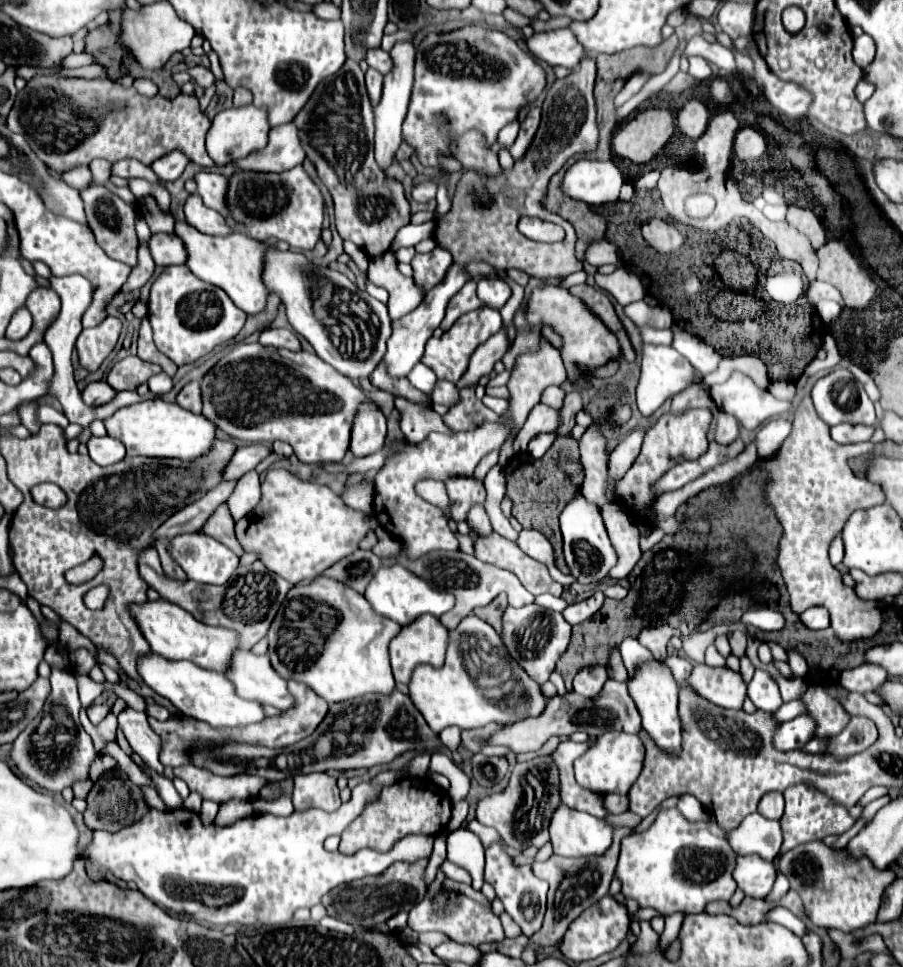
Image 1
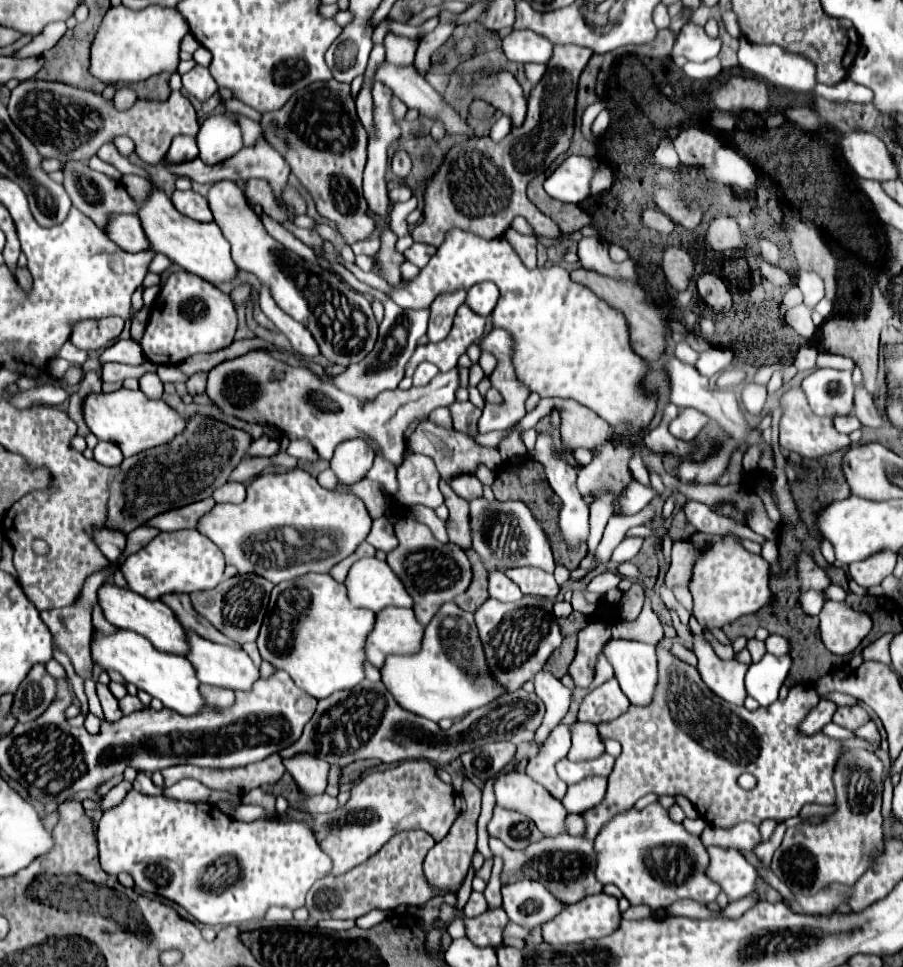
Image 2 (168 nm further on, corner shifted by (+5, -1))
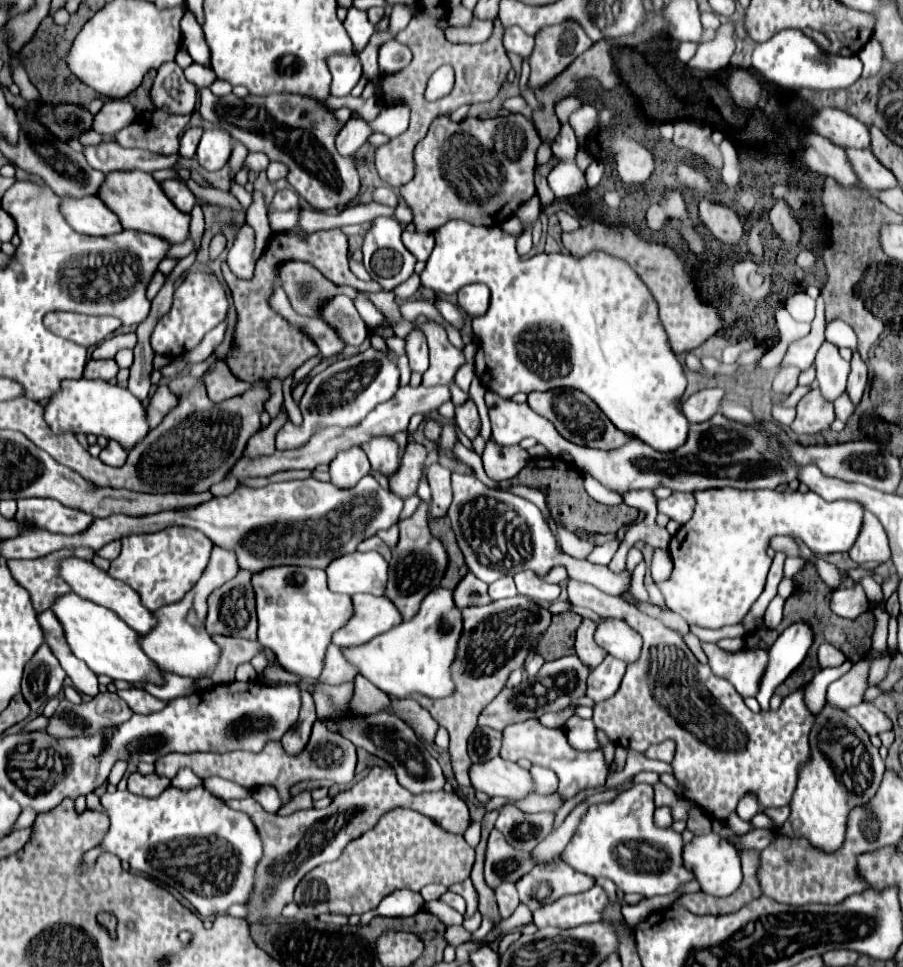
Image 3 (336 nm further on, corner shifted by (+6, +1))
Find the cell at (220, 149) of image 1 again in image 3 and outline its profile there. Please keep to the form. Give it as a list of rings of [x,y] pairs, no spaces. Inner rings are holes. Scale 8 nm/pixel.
[[[212,129],[212,131],[204,131],[204,135],[198,143],[196,159],[202,169],[218,171],[228,163],[230,151],[232,151],[230,135],[222,129]]]

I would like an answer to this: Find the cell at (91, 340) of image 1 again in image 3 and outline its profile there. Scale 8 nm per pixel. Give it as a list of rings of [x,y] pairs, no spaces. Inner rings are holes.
[[[54,311],[44,317],[44,325],[58,337],[70,339],[82,347],[96,347],[120,327],[116,317],[90,317],[80,313]]]

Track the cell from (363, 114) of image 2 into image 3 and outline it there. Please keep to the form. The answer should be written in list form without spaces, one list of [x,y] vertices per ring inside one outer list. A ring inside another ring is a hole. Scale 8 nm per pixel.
[[[350,119],[346,127],[340,131],[340,135],[336,137],[336,149],[340,155],[352,155],[360,145],[368,141],[370,135],[372,129],[364,119]]]

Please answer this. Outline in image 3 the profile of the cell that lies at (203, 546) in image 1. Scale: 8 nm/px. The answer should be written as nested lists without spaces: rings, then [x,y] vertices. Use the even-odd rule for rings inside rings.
[[[182,525],[166,527],[156,533],[128,535],[122,537],[120,541],[122,551],[110,563],[108,573],[114,579],[120,579],[126,585],[130,585],[150,611],[182,601],[188,589],[192,589],[192,585],[200,579],[212,551],[212,541],[208,541],[208,537],[204,537],[200,531],[192,527]]]

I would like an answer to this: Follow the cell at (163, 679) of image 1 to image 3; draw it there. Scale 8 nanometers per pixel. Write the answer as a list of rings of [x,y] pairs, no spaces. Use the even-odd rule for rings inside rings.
[[[64,593],[52,603],[50,611],[60,621],[66,643],[72,649],[72,653],[78,659],[82,659],[96,675],[108,675],[112,679],[132,681],[136,685],[140,685],[142,681],[152,681],[156,685],[162,683],[162,673],[158,665],[138,645],[138,633],[130,629],[110,609],[104,609],[88,599],[82,599],[76,593]]]

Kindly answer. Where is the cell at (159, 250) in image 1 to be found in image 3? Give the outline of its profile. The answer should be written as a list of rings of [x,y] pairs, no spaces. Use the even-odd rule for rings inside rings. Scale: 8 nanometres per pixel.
[[[60,197],[60,211],[74,231],[94,237],[108,237],[122,231],[118,217],[98,197]]]

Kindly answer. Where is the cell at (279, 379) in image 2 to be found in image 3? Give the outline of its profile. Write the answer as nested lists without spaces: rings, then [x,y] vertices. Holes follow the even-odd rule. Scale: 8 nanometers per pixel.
[[[374,437],[370,443],[362,445],[372,469],[390,477],[398,469],[398,445],[392,437]]]

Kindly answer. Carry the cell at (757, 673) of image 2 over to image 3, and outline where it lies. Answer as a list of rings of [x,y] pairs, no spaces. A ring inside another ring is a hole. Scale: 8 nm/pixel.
[[[792,623],[770,647],[770,661],[764,671],[760,693],[756,695],[762,711],[770,708],[770,697],[774,689],[804,661],[810,645],[814,641],[814,631],[808,623]]]

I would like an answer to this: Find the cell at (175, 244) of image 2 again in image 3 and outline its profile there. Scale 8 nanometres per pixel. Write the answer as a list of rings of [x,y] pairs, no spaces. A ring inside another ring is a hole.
[[[132,169],[128,173],[108,173],[96,197],[100,197],[112,209],[112,213],[116,213],[116,217],[120,217],[124,229],[152,233],[170,241],[172,245],[182,243],[190,233],[190,215],[178,211],[154,181],[154,177],[144,171]]]

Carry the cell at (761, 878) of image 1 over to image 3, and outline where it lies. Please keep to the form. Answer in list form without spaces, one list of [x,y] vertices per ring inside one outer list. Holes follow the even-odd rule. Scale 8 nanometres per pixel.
[[[708,833],[702,837],[694,837],[684,847],[684,865],[688,871],[694,873],[696,881],[700,883],[700,889],[714,897],[728,897],[732,895],[740,883],[742,883],[742,869],[740,869],[740,855],[734,845],[730,845],[726,839],[722,839],[716,833]]]

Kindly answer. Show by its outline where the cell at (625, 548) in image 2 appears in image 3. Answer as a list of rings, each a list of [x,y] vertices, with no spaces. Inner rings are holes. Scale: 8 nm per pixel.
[[[608,541],[604,545],[596,545],[586,559],[592,561],[592,563],[598,563],[598,565],[608,565],[610,559],[614,557],[616,549],[618,549],[618,543],[616,541]]]

